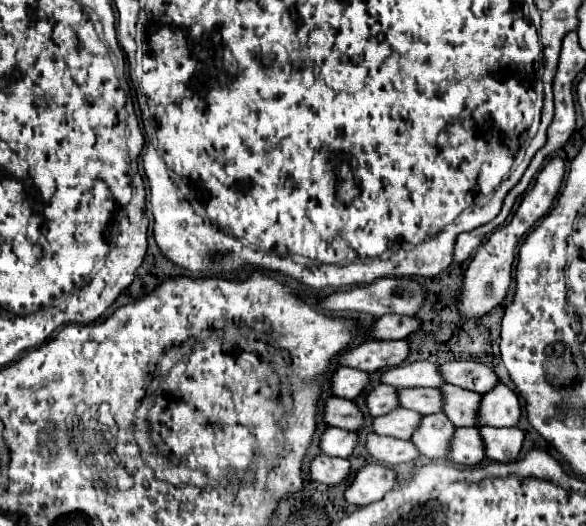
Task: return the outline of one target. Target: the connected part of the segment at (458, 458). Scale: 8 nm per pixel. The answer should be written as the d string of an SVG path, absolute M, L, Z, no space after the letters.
M456 428L450 460L464 466L478 466L486 460L486 446L478 428Z

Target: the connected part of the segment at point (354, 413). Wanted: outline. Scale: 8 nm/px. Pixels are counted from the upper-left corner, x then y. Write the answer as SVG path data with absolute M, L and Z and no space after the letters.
M330 398L326 402L326 422L330 426L348 424L348 426L340 426L344 430L360 430L356 426L364 426L364 412L360 410L360 406L354 400Z

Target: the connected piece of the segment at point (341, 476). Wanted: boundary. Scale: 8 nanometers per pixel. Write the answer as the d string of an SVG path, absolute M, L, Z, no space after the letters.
M320 454L310 464L310 476L324 484L342 484L350 476L350 460Z

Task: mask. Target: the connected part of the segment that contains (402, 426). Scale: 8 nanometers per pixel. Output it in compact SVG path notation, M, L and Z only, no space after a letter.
M398 408L386 416L380 416L372 422L372 430L380 436L394 436L402 440L410 440L412 434L418 430L422 422L422 414L408 410L408 408Z

